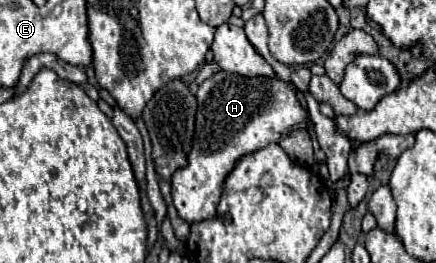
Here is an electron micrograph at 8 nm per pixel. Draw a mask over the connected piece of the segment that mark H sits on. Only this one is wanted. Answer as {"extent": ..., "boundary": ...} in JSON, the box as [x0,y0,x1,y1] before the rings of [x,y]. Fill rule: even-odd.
{"extent":[170,71,314,223],"boundary":[[[218,71],[200,85],[196,99],[196,135],[188,157],[188,167],[178,169],[170,183],[178,215],[188,223],[214,217],[224,191],[224,181],[240,157],[272,143],[280,143],[294,129],[294,125],[302,125],[310,133],[314,129],[296,97],[294,85],[278,77],[246,79],[234,73]]]}

